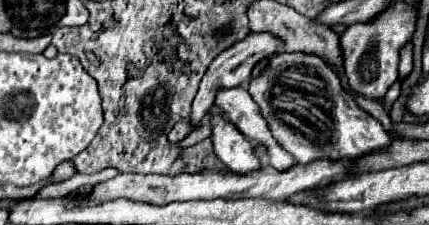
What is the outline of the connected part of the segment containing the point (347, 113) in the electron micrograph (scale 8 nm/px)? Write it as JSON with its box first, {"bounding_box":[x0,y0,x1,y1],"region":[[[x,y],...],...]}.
{"bounding_box":[248,51,392,163],"region":[[[302,51],[276,53],[268,59],[260,75],[250,79],[248,93],[258,103],[276,141],[298,163],[340,157],[356,159],[392,143],[392,137],[384,131],[380,121],[358,107],[328,63],[316,55]]]}

